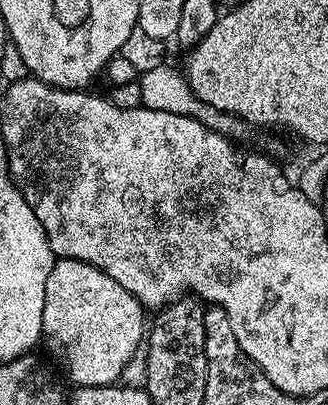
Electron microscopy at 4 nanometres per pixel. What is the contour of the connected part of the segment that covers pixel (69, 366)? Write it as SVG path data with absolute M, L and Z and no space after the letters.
M59 258L50 271L46 283L46 303L43 305L44 345L51 355L66 371L73 386L107 387L117 384L120 375L133 359L139 345L143 344L146 335L145 308L132 293L127 292L109 274L96 266L77 259Z

